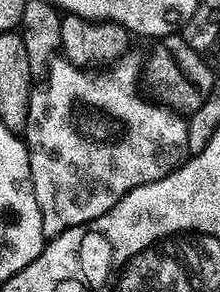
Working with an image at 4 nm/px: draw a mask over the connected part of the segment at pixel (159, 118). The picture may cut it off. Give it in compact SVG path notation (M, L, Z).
M128 52L114 59L104 70L95 70L99 68L84 68L75 66L70 60L62 56L52 57L47 63L44 82L36 81L34 83L31 95L29 96L29 116L27 123L23 125L21 137L27 143L29 152L29 168L31 169L31 179L33 180L33 192L37 196L37 208L41 208L41 224L43 233L47 236L54 236L65 232L74 226L85 224L89 220L97 220L97 216L105 216L117 200L121 200L133 188L141 188L141 184L149 184L169 176L178 166L182 166L189 157L187 149L187 118L180 114L178 110L172 110L166 104L160 104L158 101L150 102L147 98L139 95L139 78L141 82L141 71L145 66L144 55Z

